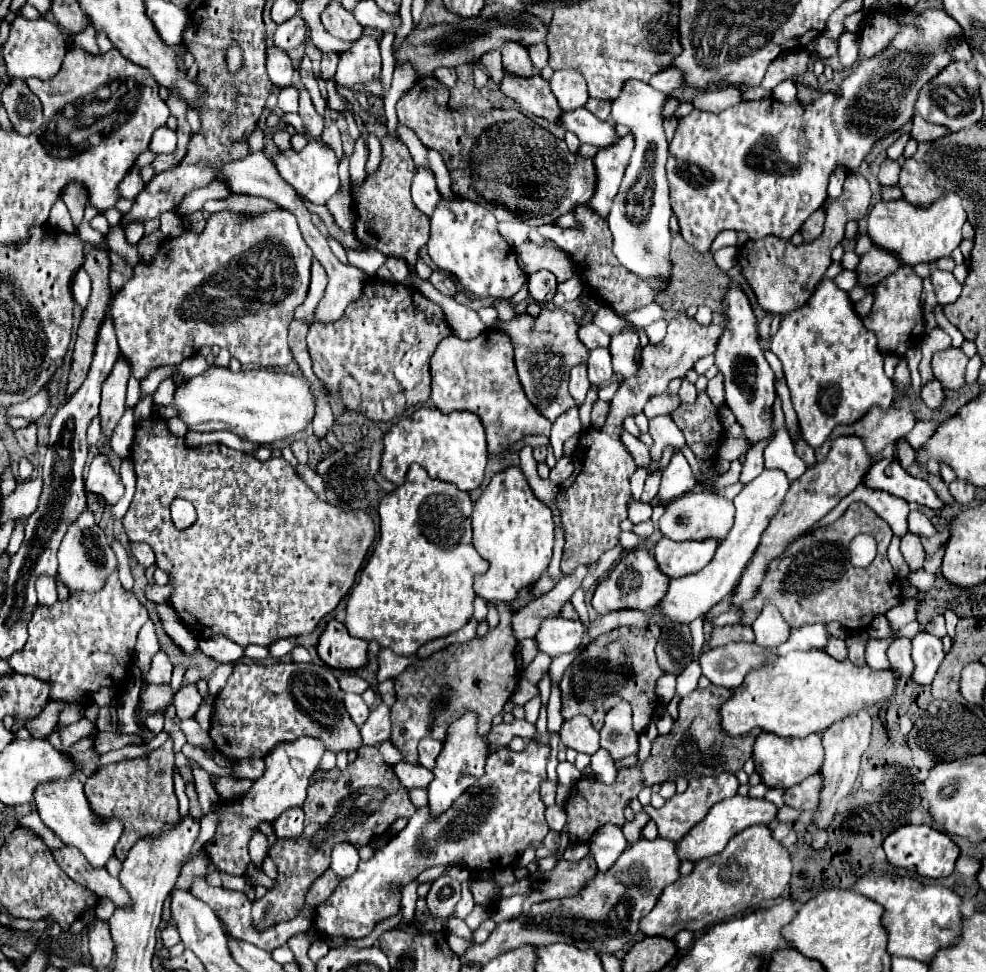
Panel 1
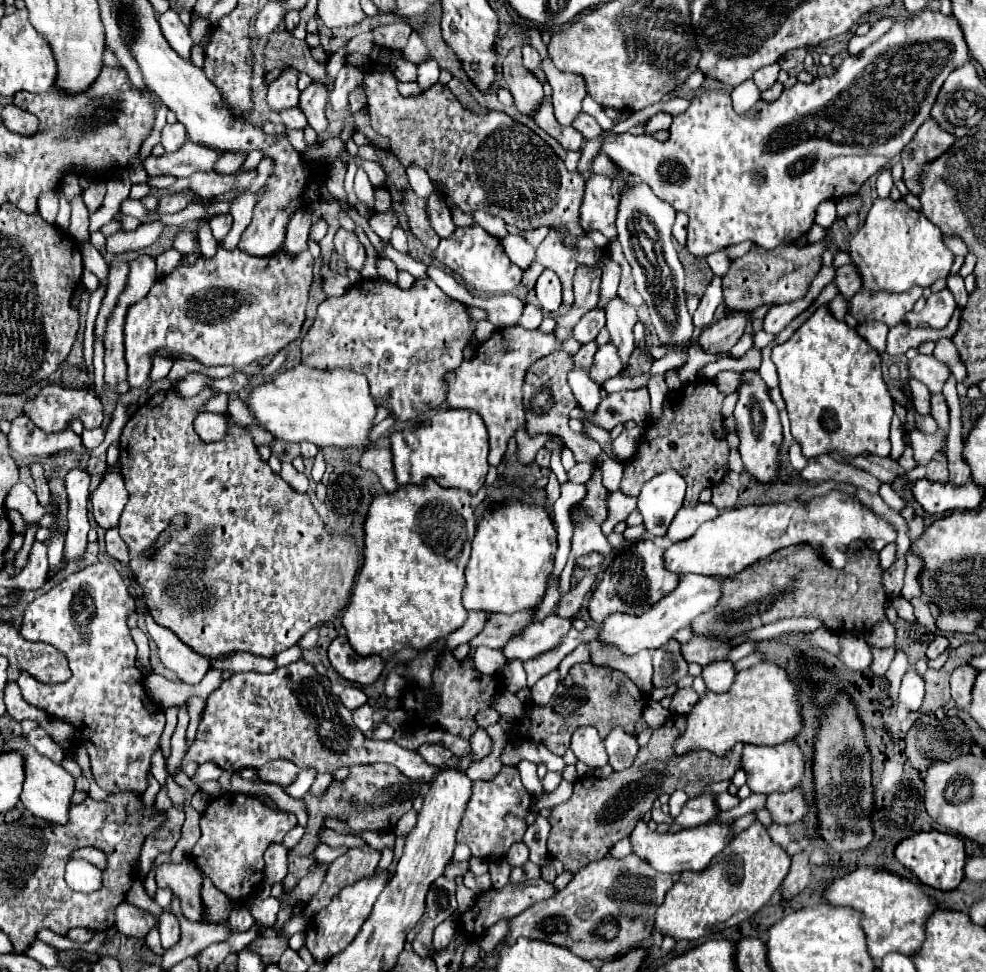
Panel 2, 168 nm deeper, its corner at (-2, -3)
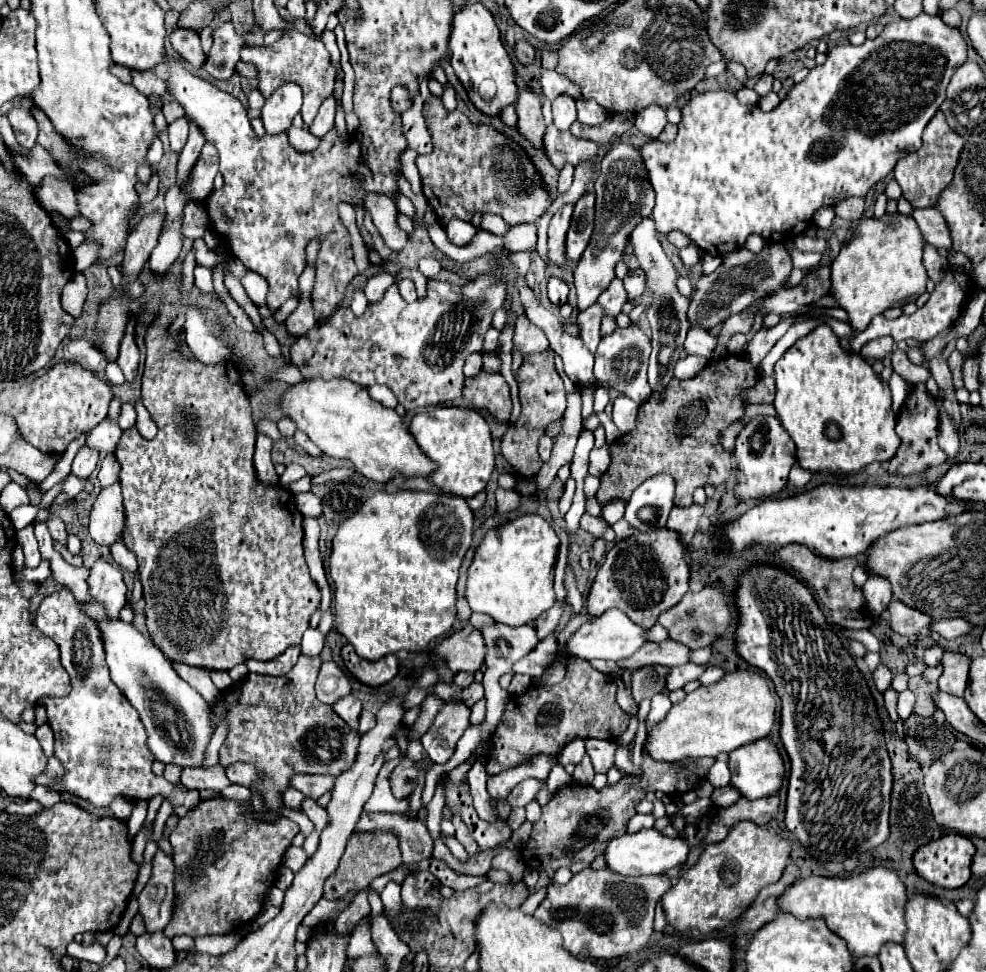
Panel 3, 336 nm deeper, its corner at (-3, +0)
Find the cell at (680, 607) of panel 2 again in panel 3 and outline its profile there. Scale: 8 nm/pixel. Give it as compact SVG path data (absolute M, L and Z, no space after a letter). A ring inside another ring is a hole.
M609 609L599 617L591 617L587 623L583 623L573 637L567 641L567 659L571 657L581 657L581 659L611 659L611 661L621 661L631 657L635 651L639 651L639 647L643 647L649 639L647 639L649 629L637 625L635 621L631 621L623 611L619 609Z

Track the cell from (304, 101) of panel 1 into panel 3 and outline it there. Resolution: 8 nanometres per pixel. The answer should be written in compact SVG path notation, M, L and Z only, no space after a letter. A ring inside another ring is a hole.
M287 31L279 41L275 41L269 47L243 47L241 59L245 63L253 63L259 73L259 91L269 97L271 91L275 91L279 85L293 81L299 83L303 89L303 107L301 115L305 125L309 127L319 111L319 105L323 103L325 97L333 93L333 83L335 83L335 69L331 65L329 53L319 37L307 37L299 31Z

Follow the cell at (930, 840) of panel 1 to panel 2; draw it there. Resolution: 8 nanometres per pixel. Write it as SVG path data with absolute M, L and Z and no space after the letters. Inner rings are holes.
M936 830L920 832L914 838L908 838L902 844L898 844L896 858L900 860L902 866L912 870L922 884L942 890L942 892L954 890L964 878L964 862L966 862L964 844L962 844L962 840L958 840L952 834L942 834Z

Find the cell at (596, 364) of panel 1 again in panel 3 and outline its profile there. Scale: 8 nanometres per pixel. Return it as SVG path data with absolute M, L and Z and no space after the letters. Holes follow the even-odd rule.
M635 325L627 329L615 329L611 335L603 337L595 351L595 377L599 385L617 389L627 397L633 397L635 403L643 405L651 397L651 387L647 383L647 359L651 353L651 339L637 329Z

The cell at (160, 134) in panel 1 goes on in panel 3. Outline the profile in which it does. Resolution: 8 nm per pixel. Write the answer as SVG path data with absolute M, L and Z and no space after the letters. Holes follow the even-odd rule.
M181 117L169 125L169 143L175 153L181 153L181 149L185 147L187 131L189 131L189 121L185 117Z

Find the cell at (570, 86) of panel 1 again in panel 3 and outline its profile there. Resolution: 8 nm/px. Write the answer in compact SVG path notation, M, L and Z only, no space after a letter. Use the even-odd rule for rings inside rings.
M559 95L553 101L553 123L555 123L555 127L559 131L567 131L575 119L577 119L575 99L569 95Z

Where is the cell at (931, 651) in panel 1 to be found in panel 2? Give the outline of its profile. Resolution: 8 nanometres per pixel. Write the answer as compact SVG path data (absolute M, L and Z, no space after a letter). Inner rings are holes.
M910 668L904 678L902 678L902 686L900 686L900 702L908 706L908 710L918 712L920 704L924 698L924 682L922 678L914 672L914 668Z

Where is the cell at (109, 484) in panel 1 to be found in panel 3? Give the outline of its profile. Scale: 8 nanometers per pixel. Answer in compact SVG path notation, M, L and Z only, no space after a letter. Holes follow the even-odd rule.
M113 483L97 495L91 515L89 515L89 535L99 543L109 547L119 541L123 533L123 501L121 483Z

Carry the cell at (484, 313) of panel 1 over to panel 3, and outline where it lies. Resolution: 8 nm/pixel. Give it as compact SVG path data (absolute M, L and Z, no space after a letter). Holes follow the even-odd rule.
M491 327L487 333L485 333L485 341L483 341L483 351L489 353L489 351L495 351L499 345L499 331L495 327Z

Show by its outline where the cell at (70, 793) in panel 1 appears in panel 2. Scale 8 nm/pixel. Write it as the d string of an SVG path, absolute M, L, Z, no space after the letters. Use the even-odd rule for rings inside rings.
M24 736L6 738L6 746L2 746L2 754L6 754L8 750L22 752L22 760L26 762L26 782L22 784L22 794L20 794L20 802L24 804L24 808L36 818L44 818L54 824L64 824L70 810L70 796L74 794L74 778L60 764L38 754L36 748L30 746Z

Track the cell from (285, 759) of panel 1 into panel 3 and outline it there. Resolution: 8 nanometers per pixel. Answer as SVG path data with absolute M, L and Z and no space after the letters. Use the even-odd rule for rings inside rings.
M205 799L193 807L171 833L169 841L173 845L173 863L175 863L175 893L179 895L179 907L171 923L163 933L171 939L175 935L227 935L237 931L239 925L247 919L255 919L263 909L263 899L267 889L273 885L277 869L281 865L283 853L291 845L291 839L299 833L297 823L289 819L277 819L273 823L261 821L243 811L243 805L237 801L225 799Z

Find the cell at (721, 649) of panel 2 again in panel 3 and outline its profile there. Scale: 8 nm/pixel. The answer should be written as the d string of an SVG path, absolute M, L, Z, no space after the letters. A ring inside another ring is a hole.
M663 641L663 643L647 643L647 647L641 647L633 657L627 657L623 663L619 663L625 669L641 669L645 665L667 665L677 667L691 661L691 649L677 641Z

